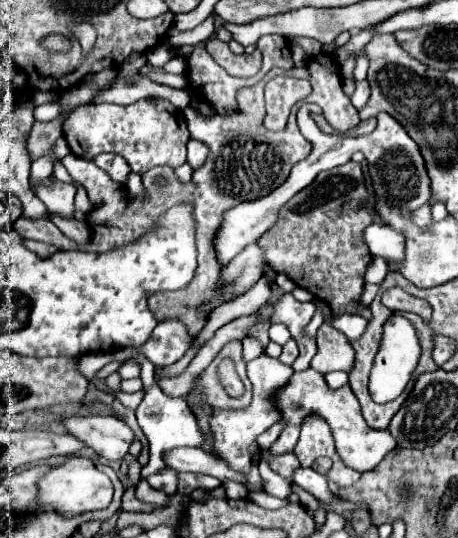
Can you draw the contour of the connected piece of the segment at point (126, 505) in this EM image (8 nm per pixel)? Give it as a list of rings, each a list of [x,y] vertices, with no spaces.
[[[130,487],[130,489],[124,491],[120,511],[136,511],[136,513],[144,511],[144,503],[140,503],[140,501],[136,499],[136,495],[134,495],[134,487]]]

